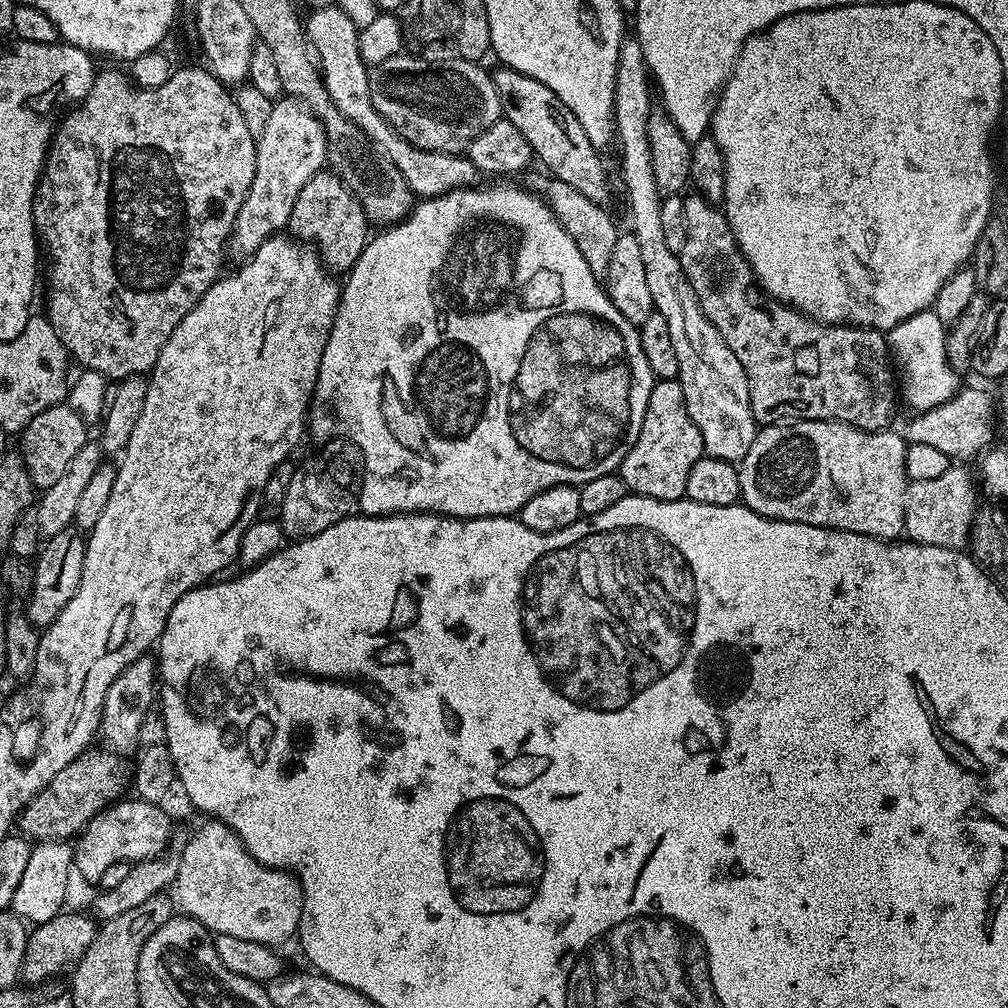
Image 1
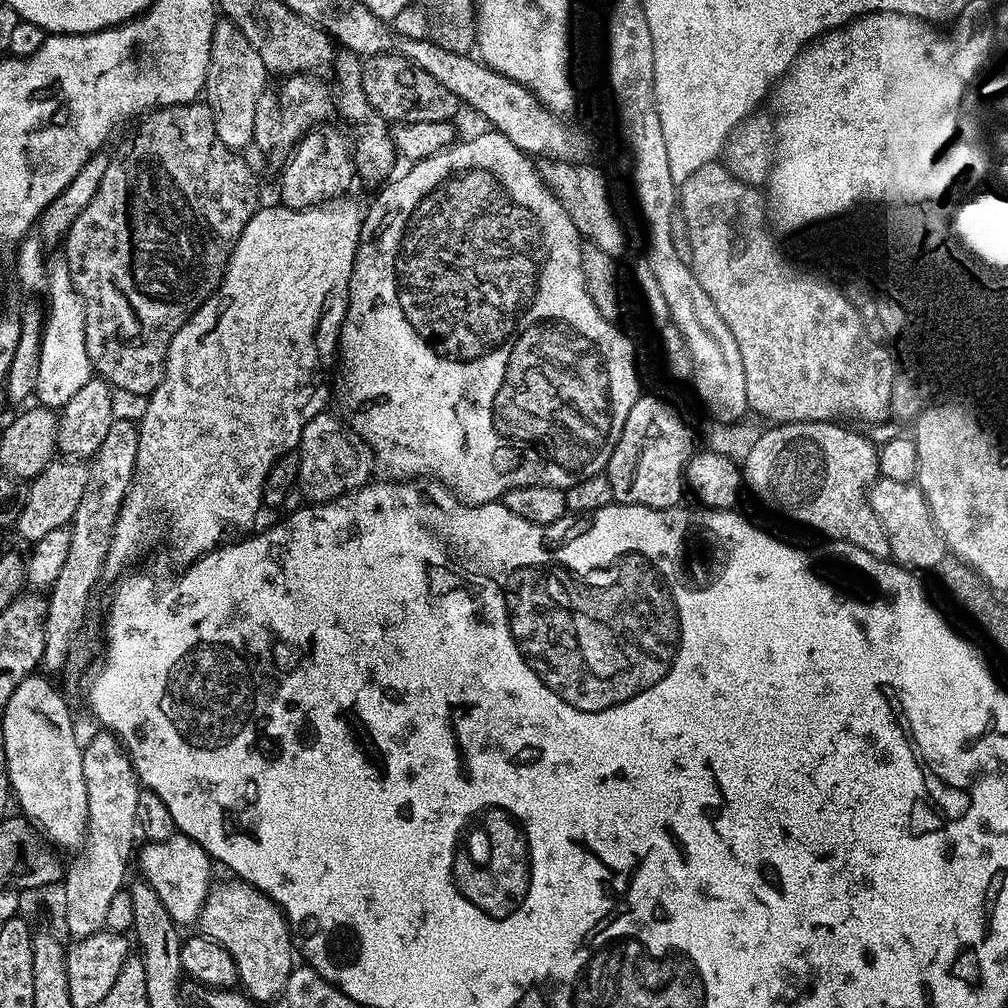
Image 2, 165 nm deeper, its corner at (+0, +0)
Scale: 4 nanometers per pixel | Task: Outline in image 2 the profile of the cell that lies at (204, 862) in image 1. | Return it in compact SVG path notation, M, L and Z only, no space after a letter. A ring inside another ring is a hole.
M242 882L232 883L236 884L217 883L209 891L200 911L199 931L232 955L243 995L255 1002L275 1001L294 967L294 940L288 923L268 897Z

